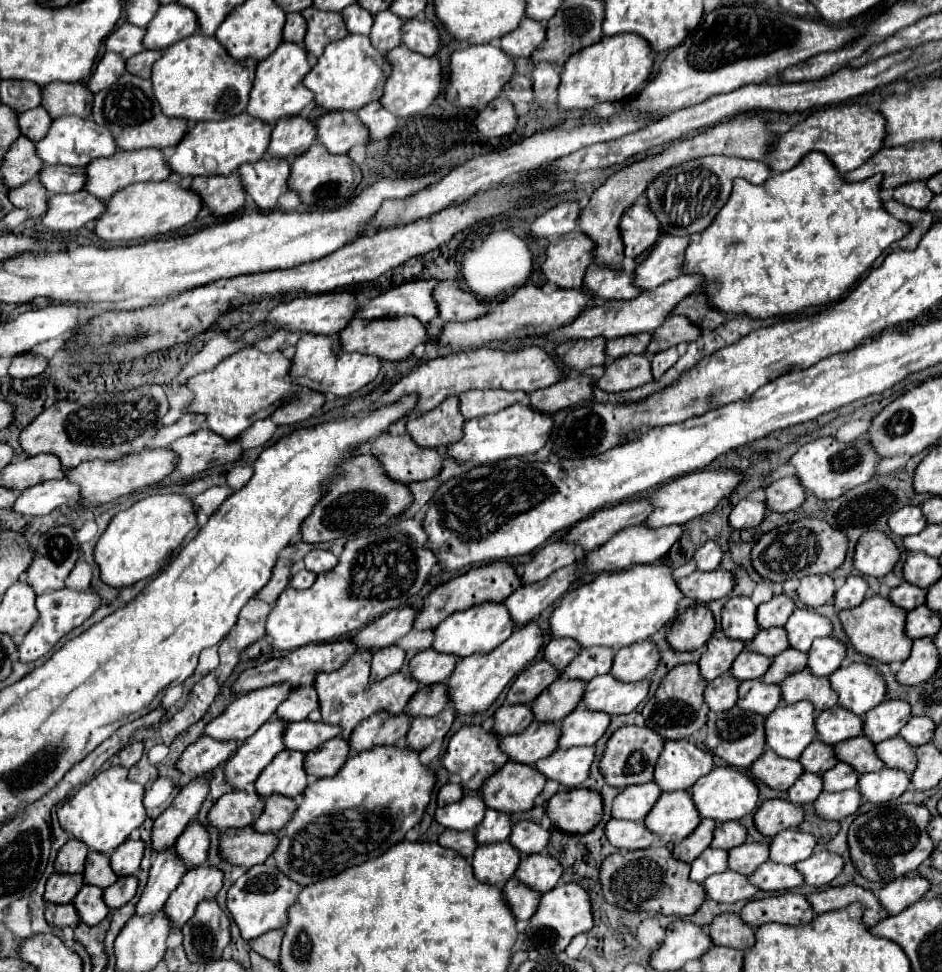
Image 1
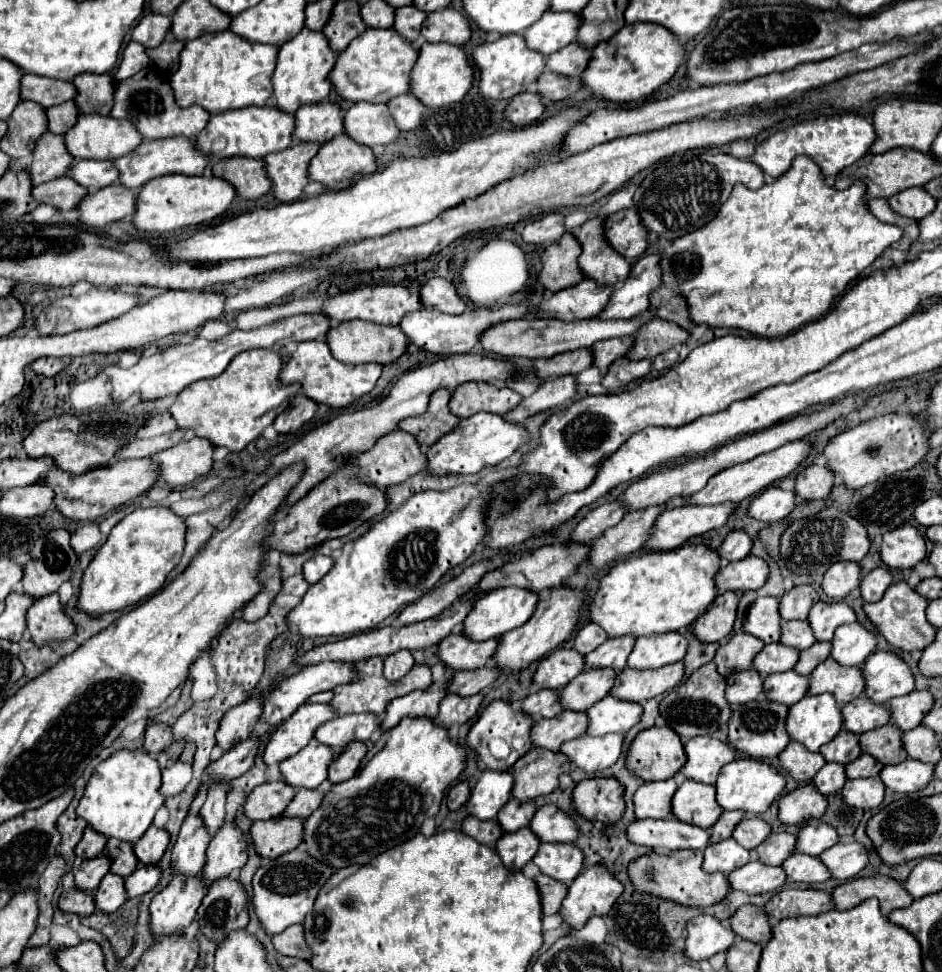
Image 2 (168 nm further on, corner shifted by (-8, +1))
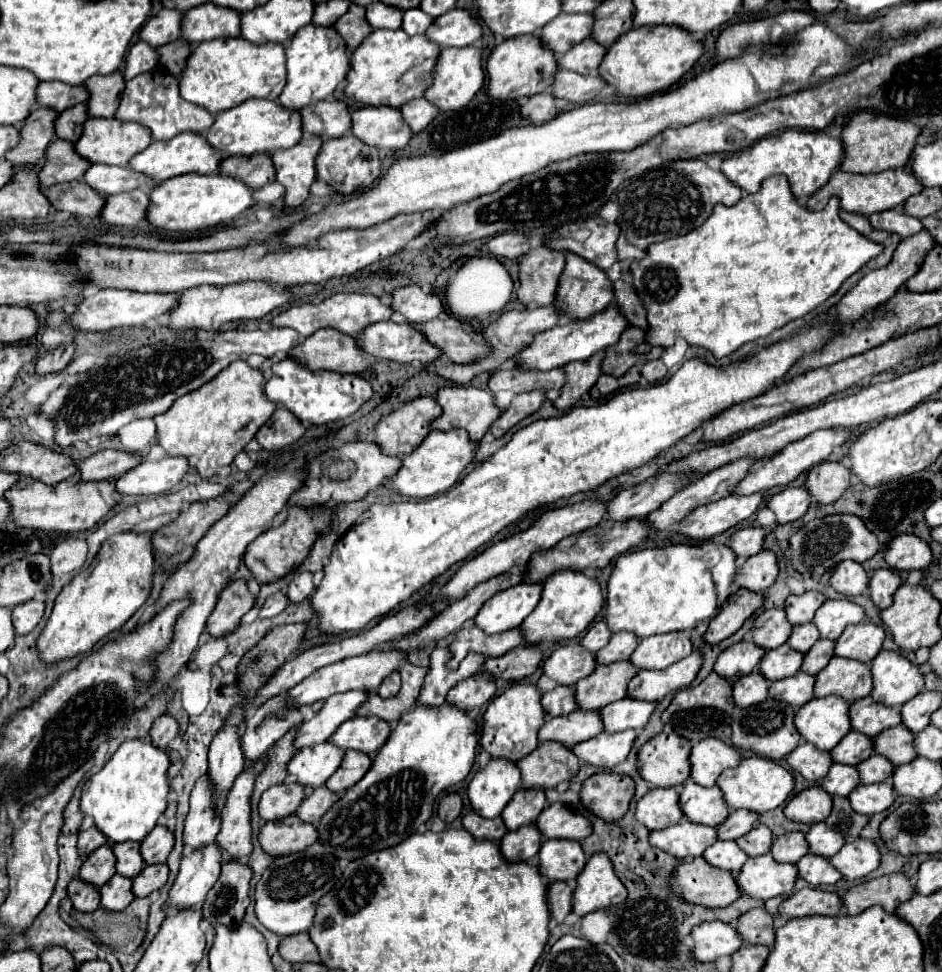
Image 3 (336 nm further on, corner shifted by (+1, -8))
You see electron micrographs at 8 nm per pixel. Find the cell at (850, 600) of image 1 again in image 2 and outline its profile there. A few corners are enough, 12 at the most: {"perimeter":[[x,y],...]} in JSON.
{"perimeter":[[875,568],[861,582],[865,602],[877,602],[891,586],[889,568]]}

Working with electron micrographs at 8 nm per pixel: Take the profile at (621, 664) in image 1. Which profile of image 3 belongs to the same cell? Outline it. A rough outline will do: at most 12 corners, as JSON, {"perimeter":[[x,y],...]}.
{"perimeter":[[688,633],[638,641],[636,669],[666,669],[694,651]]}

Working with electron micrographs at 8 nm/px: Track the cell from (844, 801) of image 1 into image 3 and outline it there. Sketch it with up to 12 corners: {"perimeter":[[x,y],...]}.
{"perimeter":[[890,779],[858,785],[848,795],[860,815],[876,815],[894,803]]}

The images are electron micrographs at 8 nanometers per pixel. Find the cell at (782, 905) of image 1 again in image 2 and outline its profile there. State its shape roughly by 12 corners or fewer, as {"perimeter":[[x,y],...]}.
{"perimeter":[[781,890],[769,918],[817,916],[833,910],[829,892]]}

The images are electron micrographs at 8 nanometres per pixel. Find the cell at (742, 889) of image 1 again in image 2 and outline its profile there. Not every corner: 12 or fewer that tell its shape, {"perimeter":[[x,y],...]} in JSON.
{"perimeter":[[747,862],[729,874],[733,890],[765,894],[785,884],[781,866]]}

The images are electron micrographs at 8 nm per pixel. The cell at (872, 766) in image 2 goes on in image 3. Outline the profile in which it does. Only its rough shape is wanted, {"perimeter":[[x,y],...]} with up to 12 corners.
{"perimeter":[[872,755],[858,769],[860,783],[880,783],[892,775],[894,765]]}

